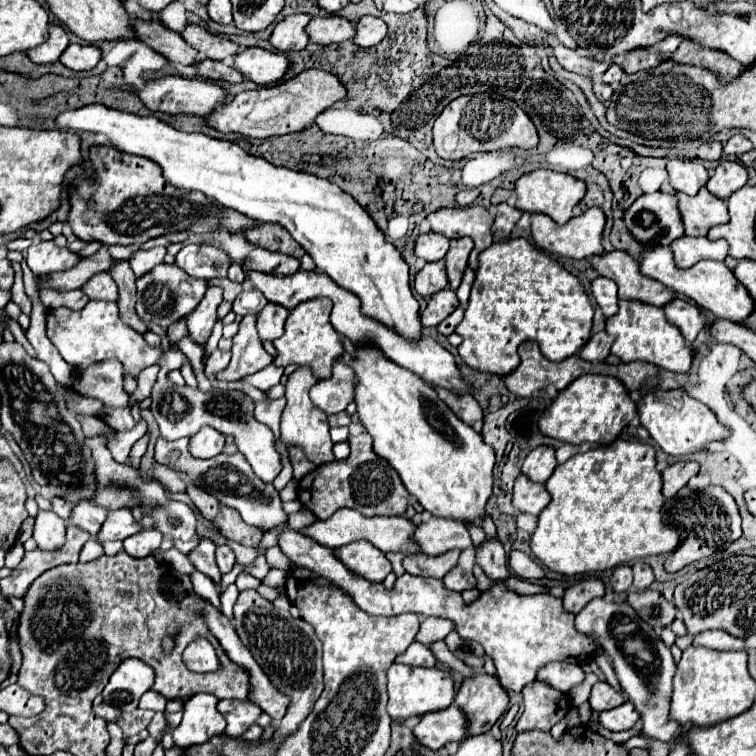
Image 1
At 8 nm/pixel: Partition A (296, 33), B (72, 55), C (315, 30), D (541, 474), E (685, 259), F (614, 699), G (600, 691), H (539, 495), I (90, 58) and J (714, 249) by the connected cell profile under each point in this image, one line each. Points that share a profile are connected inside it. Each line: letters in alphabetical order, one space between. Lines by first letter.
A
B I
C
D
E J
F G
H

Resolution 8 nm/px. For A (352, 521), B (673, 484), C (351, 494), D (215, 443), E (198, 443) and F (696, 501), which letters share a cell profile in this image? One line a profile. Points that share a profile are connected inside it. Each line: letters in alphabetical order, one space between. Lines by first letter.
A
B
C
D E
F

